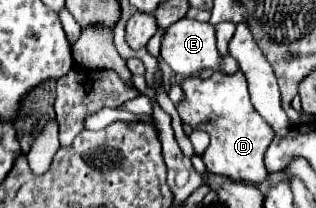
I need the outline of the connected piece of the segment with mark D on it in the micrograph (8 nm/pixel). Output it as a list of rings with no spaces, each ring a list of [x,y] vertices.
[[[238,69],[232,75],[214,71],[208,79],[186,77],[182,81],[182,91],[184,99],[176,105],[182,123],[210,135],[210,145],[202,155],[206,169],[232,181],[262,183],[268,177],[264,153],[274,139],[274,129],[252,107],[244,73]]]

